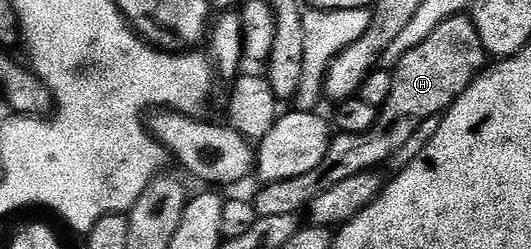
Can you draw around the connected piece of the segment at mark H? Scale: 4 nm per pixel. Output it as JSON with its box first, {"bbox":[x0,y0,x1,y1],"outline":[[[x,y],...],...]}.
{"bbox":[254,16,485,217],"outline":[[[471,16],[451,17],[438,23],[438,27],[434,27],[434,31],[430,31],[430,35],[426,35],[418,47],[406,51],[406,55],[402,55],[391,70],[390,99],[386,99],[384,106],[377,112],[374,127],[362,135],[337,132],[326,151],[326,159],[322,159],[318,167],[306,171],[306,175],[294,175],[294,179],[261,184],[261,189],[254,196],[257,217],[303,214],[310,202],[318,199],[318,195],[325,191],[338,187],[338,183],[359,173],[379,170],[383,161],[390,160],[395,153],[402,152],[411,143],[412,136],[431,117],[436,119],[447,113],[458,95],[470,87],[485,65],[482,39],[478,39],[478,31]]]}

